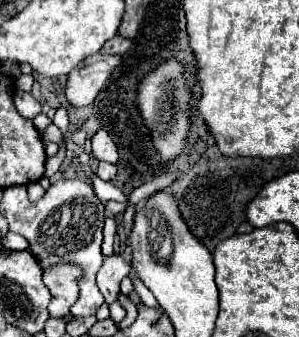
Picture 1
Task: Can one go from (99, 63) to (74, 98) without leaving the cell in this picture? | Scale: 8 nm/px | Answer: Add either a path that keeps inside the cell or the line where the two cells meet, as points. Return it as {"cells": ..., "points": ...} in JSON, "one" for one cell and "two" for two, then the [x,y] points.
{"cells":"one","points":[[87,80]]}

